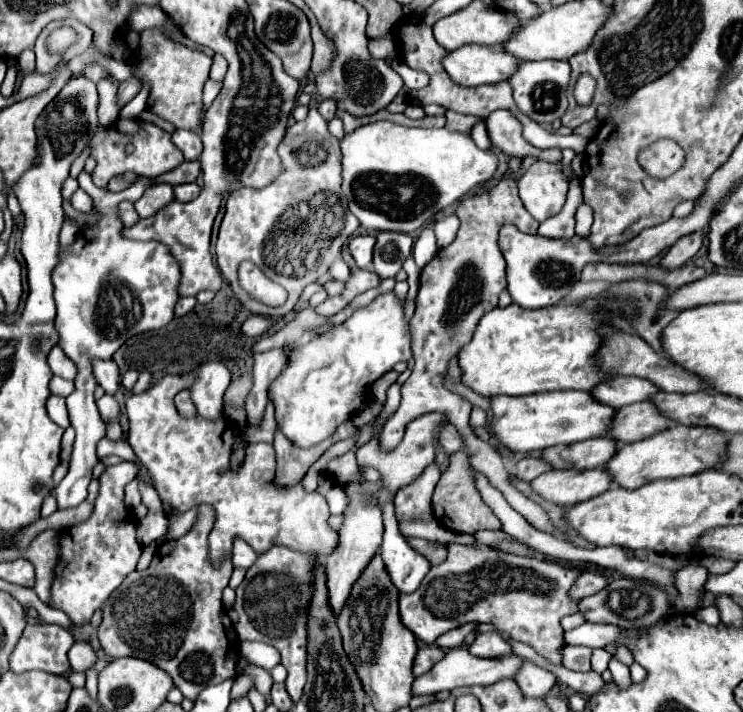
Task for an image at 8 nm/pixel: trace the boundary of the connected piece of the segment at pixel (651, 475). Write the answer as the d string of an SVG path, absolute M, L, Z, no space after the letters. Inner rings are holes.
M673 425L663 433L655 433L637 443L619 445L617 453L605 463L603 469L609 469L609 473L613 473L613 483L617 483L619 487L637 489L655 479L695 475L705 469L717 467L725 453L725 443L727 439L719 429Z

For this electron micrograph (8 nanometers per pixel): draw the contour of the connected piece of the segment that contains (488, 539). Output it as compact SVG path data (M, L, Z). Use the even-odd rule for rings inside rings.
M481 530L474 534L474 537L476 537L476 540L484 545L489 545L491 547L495 547L498 542L504 540L504 539L511 539L516 540L517 539L511 537L510 535L507 535L502 530Z

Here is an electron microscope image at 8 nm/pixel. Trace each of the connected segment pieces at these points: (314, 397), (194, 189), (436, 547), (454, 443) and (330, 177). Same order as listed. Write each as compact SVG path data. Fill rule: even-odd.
M393 293L379 295L369 305L357 309L339 329L295 345L289 351L285 371L269 387L277 425L295 445L317 445L367 401L367 389L373 381L391 371L395 363L409 359L411 337L409 325L403 319L403 301Z
M183 183L175 187L175 199L181 203L187 203L187 201L193 201L199 195L199 191L201 189L197 183Z
M409 539L409 545L411 545L413 549L417 549L419 553L423 553L425 557L429 557L431 565L441 563L441 561L445 559L445 555L447 555L445 545L441 545L441 543L437 543L437 541L427 541L427 539Z
M443 421L443 423L441 423L441 429L439 429L439 443L443 445L445 453L449 453L449 455L463 449L461 435L457 433L457 429L455 429L449 421Z
M315 105L309 107L309 115L305 121L293 123L281 145L279 145L279 157L283 171L275 177L275 181L267 187L253 189L253 187L241 187L229 193L229 199L225 203L225 217L217 235L215 253L217 253L217 265L223 273L223 279L229 283L231 291L235 293L235 299L241 307L245 307L249 313L267 315L267 317L281 317L293 309L297 303L301 291L305 285L313 283L317 277L325 275L329 265L339 257L341 247L349 241L349 237L357 231L359 221L349 213L347 201L341 193L341 149L339 139L335 139L329 129L327 121L321 117L319 109ZM239 261L253 261L271 281L283 285L289 293L289 299L281 307L267 307L259 301L253 301L237 283L237 267Z

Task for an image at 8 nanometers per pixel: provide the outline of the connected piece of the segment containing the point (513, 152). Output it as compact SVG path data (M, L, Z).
M505 109L493 111L487 117L487 131L489 131L493 147L497 147L499 151L503 151L509 157L517 157L517 159L533 157L533 159L541 159L541 161L549 161L549 163L559 163L563 159L559 149L539 151L533 145L529 145L521 135L521 123Z

